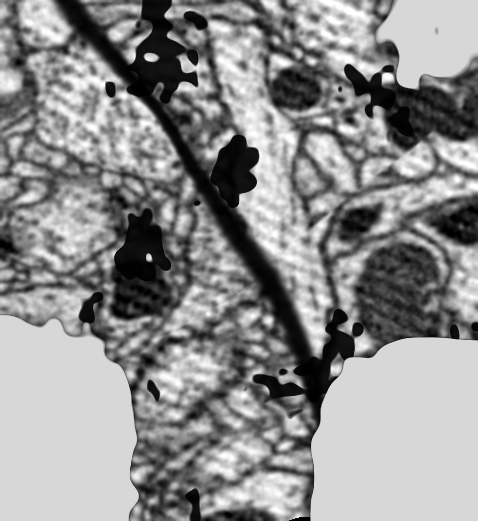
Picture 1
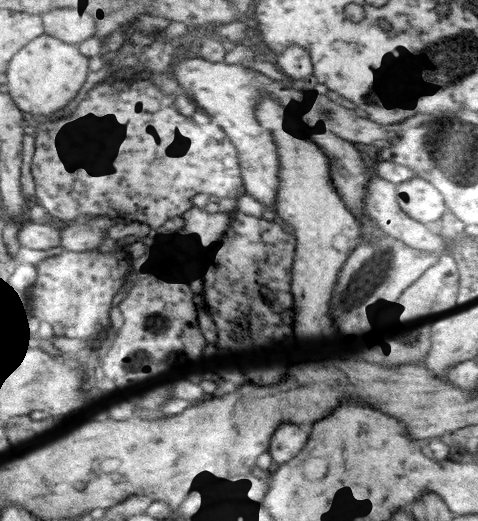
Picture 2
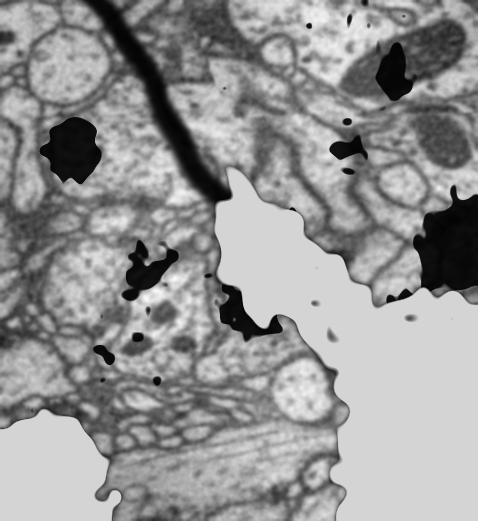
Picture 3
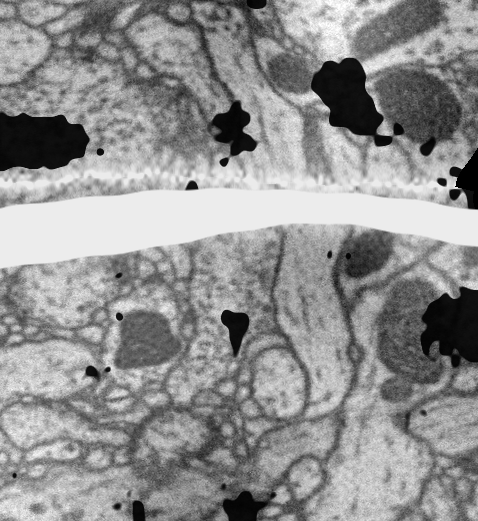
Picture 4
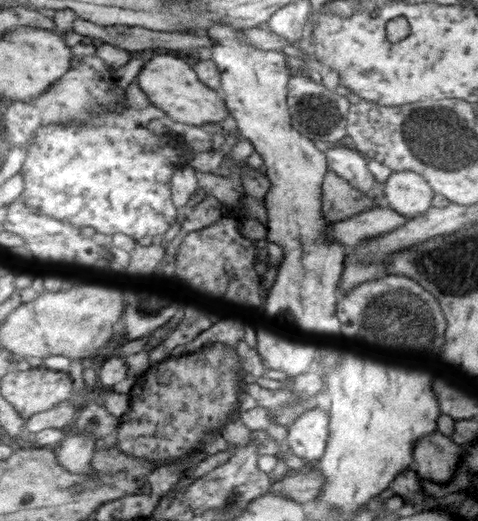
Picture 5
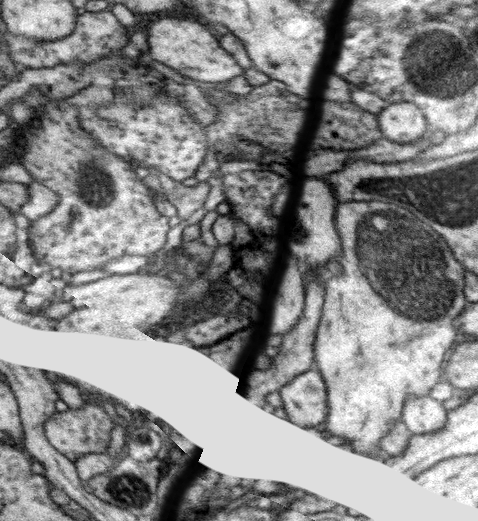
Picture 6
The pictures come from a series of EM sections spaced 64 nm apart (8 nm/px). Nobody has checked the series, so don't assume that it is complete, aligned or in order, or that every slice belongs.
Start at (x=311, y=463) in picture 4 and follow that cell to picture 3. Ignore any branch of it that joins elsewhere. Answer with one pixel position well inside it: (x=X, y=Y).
(x=321, y=471)

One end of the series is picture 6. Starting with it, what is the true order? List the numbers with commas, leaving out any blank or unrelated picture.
6, 5, 1, 4, 2, 3

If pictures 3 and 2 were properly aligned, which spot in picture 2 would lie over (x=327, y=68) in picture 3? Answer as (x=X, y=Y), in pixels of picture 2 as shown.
(x=345, y=86)

